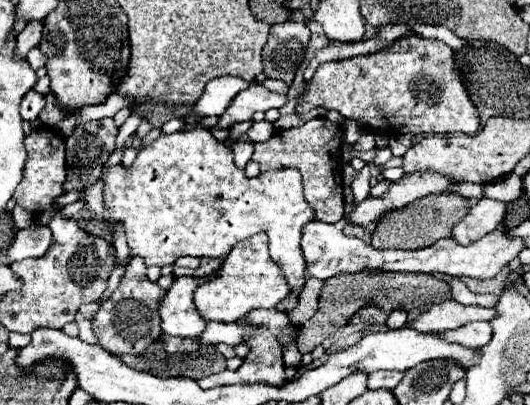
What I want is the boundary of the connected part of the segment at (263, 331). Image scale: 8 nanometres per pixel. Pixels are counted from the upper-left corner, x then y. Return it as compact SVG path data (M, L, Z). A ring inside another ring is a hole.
M263 325L255 327L253 337L247 341L251 353L245 357L243 365L237 371L221 371L209 377L199 379L201 389L235 385L235 383L269 383L283 385L285 383L285 363L279 339Z

